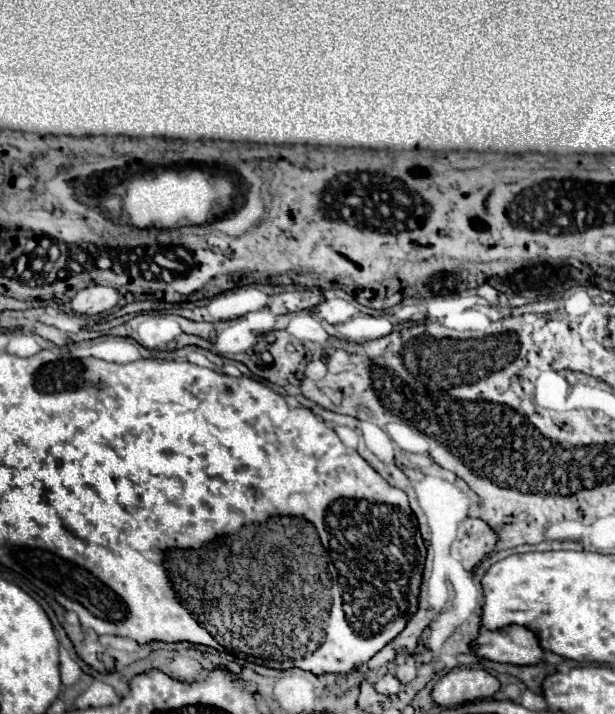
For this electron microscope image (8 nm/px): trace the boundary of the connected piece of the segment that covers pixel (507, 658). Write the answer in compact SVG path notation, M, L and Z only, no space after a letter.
M518 624L498 630L482 628L472 648L482 658L514 666L534 666L544 660L544 650L538 636L526 626Z

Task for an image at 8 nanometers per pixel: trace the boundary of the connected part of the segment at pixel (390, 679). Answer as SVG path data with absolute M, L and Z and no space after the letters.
M386 674L376 682L374 688L380 694L396 694L396 692L400 692L400 682L392 674Z

